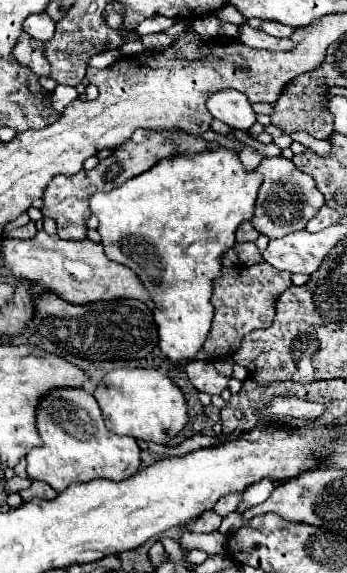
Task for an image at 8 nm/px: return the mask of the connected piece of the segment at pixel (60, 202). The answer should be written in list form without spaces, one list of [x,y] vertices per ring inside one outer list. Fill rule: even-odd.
[[[135,130],[133,136],[117,146],[113,154],[105,160],[101,160],[93,170],[81,170],[79,174],[73,176],[55,176],[45,192],[43,192],[43,216],[53,218],[57,224],[57,234],[59,238],[65,240],[83,240],[87,238],[87,218],[91,216],[89,210],[89,196],[95,192],[109,192],[129,178],[135,178],[143,174],[145,170],[153,168],[155,162],[161,158],[179,154],[179,152],[203,152],[207,148],[207,142],[201,136],[191,136],[191,134],[169,134],[169,132],[153,132],[153,130]]]

